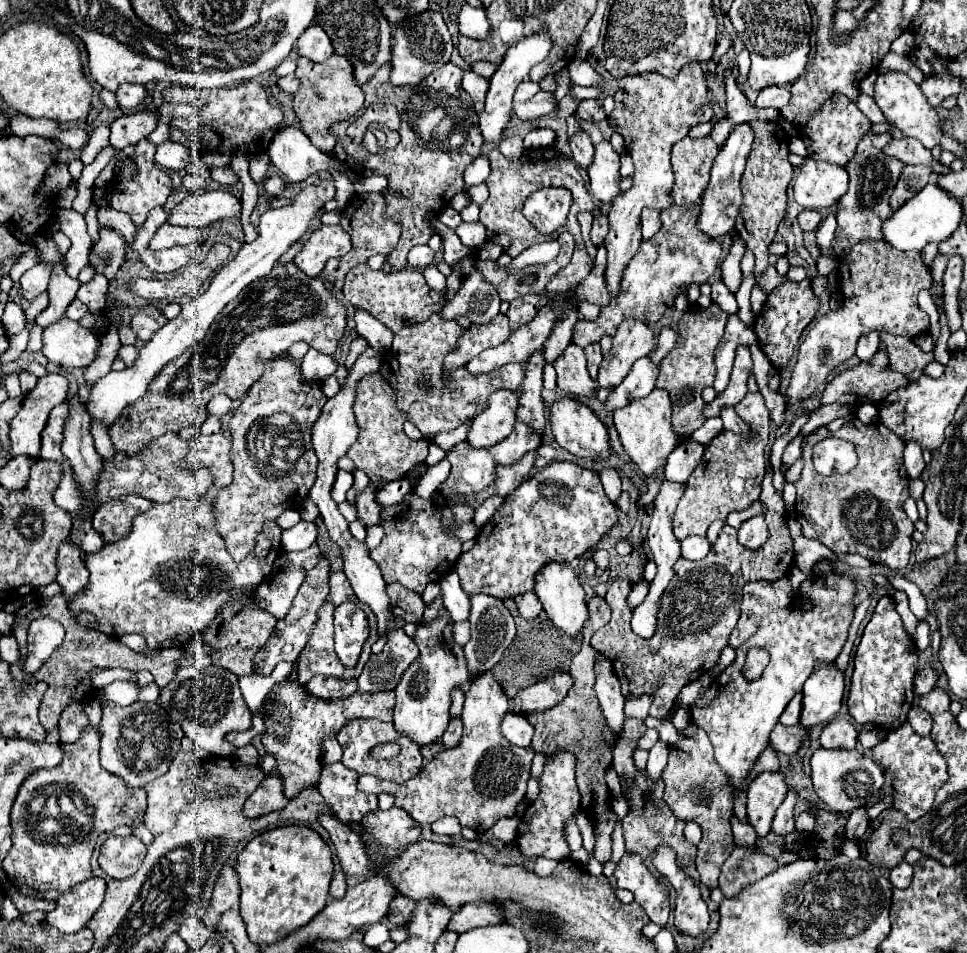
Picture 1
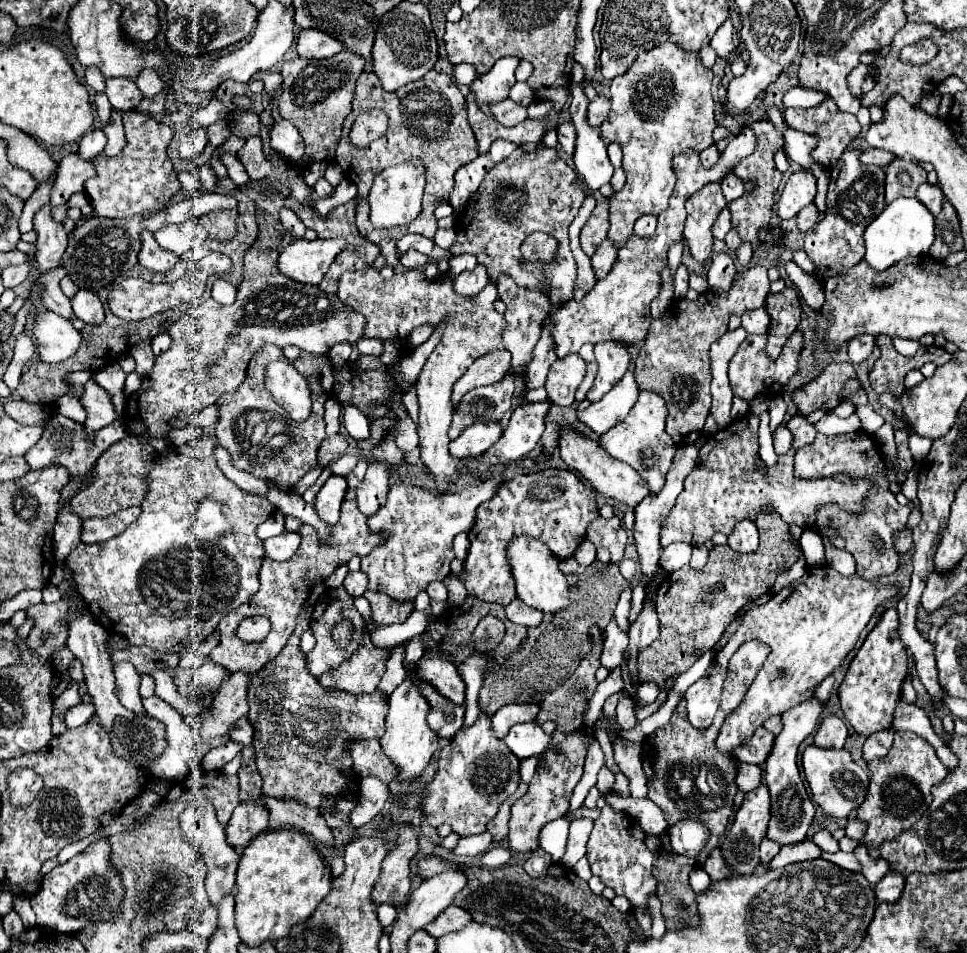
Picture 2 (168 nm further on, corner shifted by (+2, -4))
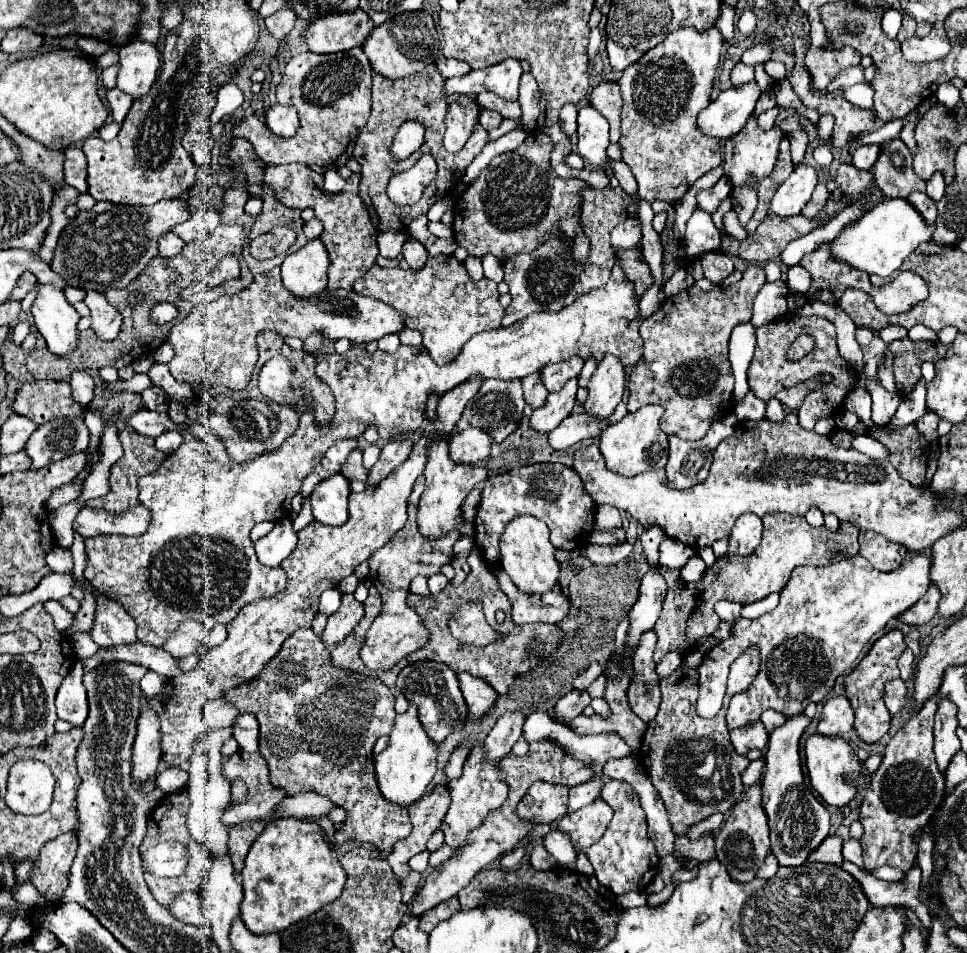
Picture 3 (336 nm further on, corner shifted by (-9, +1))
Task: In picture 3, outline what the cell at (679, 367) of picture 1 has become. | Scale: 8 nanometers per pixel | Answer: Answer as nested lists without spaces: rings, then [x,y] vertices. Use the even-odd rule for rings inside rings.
[[[748,265],[744,277],[728,287],[714,287],[712,291],[702,291],[698,287],[680,291],[678,295],[668,297],[662,307],[650,315],[640,325],[640,337],[644,341],[642,361],[634,365],[628,373],[628,401],[626,407],[630,413],[640,409],[646,403],[656,403],[664,407],[660,427],[666,435],[676,435],[680,439],[700,439],[706,435],[718,413],[732,411],[732,391],[734,375],[728,361],[728,339],[736,325],[748,323],[752,319],[752,301],[758,295],[760,287],[766,283],[764,269]]]

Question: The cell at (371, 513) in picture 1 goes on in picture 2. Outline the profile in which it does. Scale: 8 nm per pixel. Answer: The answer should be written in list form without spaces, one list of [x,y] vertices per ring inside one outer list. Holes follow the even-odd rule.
[[[371,462],[363,482],[357,486],[357,504],[365,516],[373,516],[387,500],[389,492],[389,466]]]

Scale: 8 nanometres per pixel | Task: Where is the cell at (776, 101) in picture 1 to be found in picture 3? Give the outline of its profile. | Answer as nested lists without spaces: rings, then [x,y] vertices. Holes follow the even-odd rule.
[[[862,83],[862,85],[854,85],[850,89],[844,89],[844,95],[850,103],[864,107],[864,109],[872,109],[872,95],[874,89],[870,87],[870,83]]]

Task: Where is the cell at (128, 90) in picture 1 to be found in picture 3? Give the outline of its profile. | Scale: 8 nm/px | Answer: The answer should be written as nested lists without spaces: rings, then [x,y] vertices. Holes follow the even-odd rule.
[[[130,41],[120,47],[120,73],[118,89],[134,99],[146,95],[158,77],[160,53],[158,45],[144,41]]]

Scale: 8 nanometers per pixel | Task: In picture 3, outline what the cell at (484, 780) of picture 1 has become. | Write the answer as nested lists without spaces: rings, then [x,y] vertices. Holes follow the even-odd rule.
[[[482,745],[474,747],[474,751],[468,755],[468,759],[464,763],[462,777],[448,781],[452,803],[448,807],[448,813],[444,815],[440,829],[446,837],[446,845],[450,845],[450,847],[460,847],[460,843],[464,843],[468,833],[472,829],[476,829],[480,823],[484,823],[488,811],[500,807],[504,803],[504,799],[508,797],[508,787],[504,787],[504,783],[500,783],[500,779],[498,779],[496,763],[482,763],[482,757],[484,757],[484,747]]]

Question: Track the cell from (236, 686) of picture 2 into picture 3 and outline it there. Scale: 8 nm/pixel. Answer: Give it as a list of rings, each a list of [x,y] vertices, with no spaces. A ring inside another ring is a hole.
[[[232,727],[228,729],[210,729],[200,737],[200,743],[196,745],[196,753],[190,761],[190,779],[188,779],[188,797],[190,797],[190,809],[188,809],[188,829],[192,837],[198,843],[204,843],[208,851],[214,857],[228,855],[228,831],[220,823],[220,817],[224,813],[224,807],[230,801],[230,783],[222,777],[222,755],[220,747],[226,739],[232,737]]]

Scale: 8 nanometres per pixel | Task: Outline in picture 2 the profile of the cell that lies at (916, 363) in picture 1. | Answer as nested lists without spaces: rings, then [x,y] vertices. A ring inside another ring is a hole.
[[[879,336],[877,346],[881,348],[881,356],[879,360],[875,360],[869,374],[871,386],[877,394],[891,392],[893,396],[901,396],[901,392],[905,390],[905,384],[903,384],[905,374],[913,368],[921,368],[925,362],[931,360],[929,358],[931,354],[927,348],[917,352],[913,358],[901,356],[887,336]]]

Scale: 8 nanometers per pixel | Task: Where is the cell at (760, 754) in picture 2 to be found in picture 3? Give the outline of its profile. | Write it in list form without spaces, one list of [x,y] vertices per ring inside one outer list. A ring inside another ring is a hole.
[[[754,721],[748,727],[738,727],[738,729],[730,729],[730,741],[734,745],[734,749],[740,755],[746,755],[750,749],[764,749],[766,741],[768,741],[768,733],[762,725],[762,721]]]

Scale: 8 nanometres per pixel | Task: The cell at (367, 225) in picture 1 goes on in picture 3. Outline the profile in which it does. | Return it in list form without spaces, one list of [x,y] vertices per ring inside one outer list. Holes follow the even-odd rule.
[[[292,163],[292,165],[268,165],[264,173],[264,185],[268,185],[274,193],[276,199],[286,205],[286,207],[312,207],[316,213],[316,219],[324,223],[324,233],[320,241],[324,243],[328,251],[328,289],[352,289],[352,283],[360,279],[374,263],[378,255],[378,245],[376,245],[376,227],[370,221],[368,209],[362,203],[360,195],[354,193],[328,193],[326,189],[314,185],[314,179],[322,179],[322,175],[314,173],[310,167]]]

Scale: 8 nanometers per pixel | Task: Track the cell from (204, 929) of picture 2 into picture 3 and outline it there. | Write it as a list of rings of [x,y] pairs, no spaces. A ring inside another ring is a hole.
[[[192,891],[178,893],[172,903],[170,903],[170,913],[180,919],[182,923],[190,925],[206,925],[208,921],[204,919],[204,907],[200,903],[200,895]]]

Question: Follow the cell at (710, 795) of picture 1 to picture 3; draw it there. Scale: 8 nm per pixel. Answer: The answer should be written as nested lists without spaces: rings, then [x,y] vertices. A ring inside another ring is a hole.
[[[756,649],[746,651],[732,663],[724,705],[714,719],[702,719],[696,713],[696,699],[698,699],[696,669],[680,665],[672,675],[660,679],[660,689],[662,689],[660,711],[656,719],[646,727],[638,759],[648,771],[660,799],[664,801],[676,835],[686,835],[686,831],[692,825],[704,821],[714,811],[720,813],[730,811],[730,807],[734,807],[744,795],[744,785],[740,781],[740,775],[750,761],[744,755],[738,755],[736,749],[732,747],[724,715],[730,697],[750,687],[750,683],[758,675],[758,665],[760,659]]]

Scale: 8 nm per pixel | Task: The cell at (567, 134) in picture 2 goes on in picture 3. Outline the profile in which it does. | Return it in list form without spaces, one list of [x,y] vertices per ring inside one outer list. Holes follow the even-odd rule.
[[[564,105],[560,111],[560,127],[564,133],[568,133],[568,137],[576,135],[576,117],[578,117],[578,109],[576,105]]]

